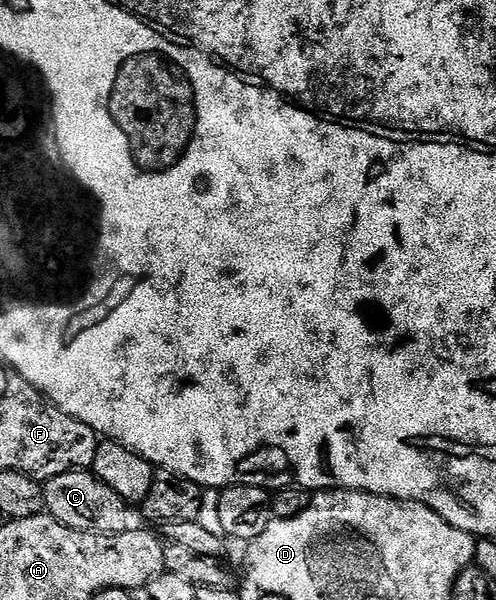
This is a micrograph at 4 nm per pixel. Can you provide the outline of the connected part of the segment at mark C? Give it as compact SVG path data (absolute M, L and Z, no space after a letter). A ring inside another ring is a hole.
M91 471L63 473L43 482L44 508L48 516L58 519L66 527L74 527L87 533L125 533L145 528L144 514L139 508L129 505L122 495L106 487Z

